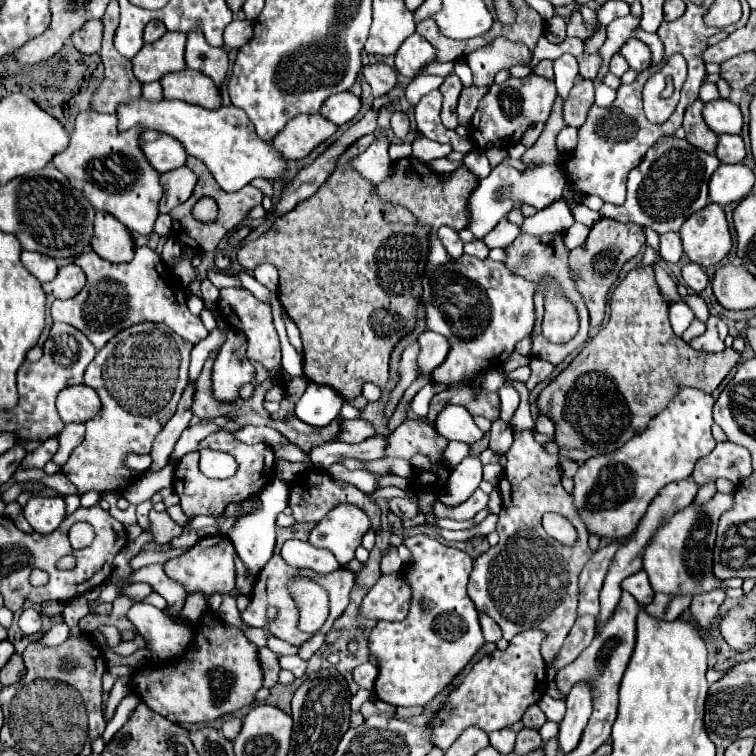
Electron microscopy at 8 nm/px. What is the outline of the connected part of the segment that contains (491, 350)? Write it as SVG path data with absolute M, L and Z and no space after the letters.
M430 236L430 256L426 262L422 286L424 286L422 304L426 306L428 330L434 330L434 332L450 338L448 358L444 360L444 364L438 370L434 370L436 382L452 382L452 386L460 388L458 380L464 378L466 374L488 372L488 370L500 368L506 362L506 358L514 352L516 342L532 332L534 284L530 284L528 280L522 280L522 276L512 274L504 262L494 262L490 258L478 260L468 254L464 254L460 260L450 260L450 256L446 256L446 250L442 250L440 240L436 236Z

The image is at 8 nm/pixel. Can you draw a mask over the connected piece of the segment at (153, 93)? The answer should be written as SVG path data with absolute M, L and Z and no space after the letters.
M160 82L144 84L144 86L142 86L142 96L144 96L146 100L160 102L160 100L162 100L162 86L160 86Z

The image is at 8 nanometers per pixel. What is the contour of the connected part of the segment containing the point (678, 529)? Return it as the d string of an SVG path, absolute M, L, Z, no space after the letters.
M716 492L706 504L688 504L682 510L676 510L668 520L662 520L656 528L652 540L648 542L642 554L642 566L650 578L654 592L710 592L722 584L712 574L712 548L720 514L730 508L734 494Z

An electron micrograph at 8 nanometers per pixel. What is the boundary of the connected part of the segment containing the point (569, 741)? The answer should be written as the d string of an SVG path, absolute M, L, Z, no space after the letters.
M578 684L570 690L566 698L566 714L560 722L560 734L558 734L558 744L566 754L578 746L582 730L592 712L592 700L590 694L586 692L590 692L590 688L586 684Z

